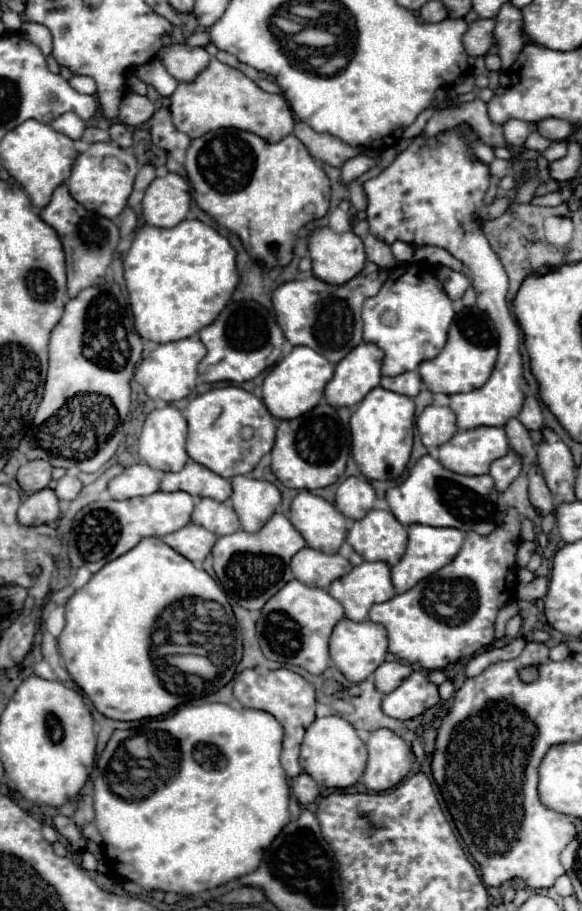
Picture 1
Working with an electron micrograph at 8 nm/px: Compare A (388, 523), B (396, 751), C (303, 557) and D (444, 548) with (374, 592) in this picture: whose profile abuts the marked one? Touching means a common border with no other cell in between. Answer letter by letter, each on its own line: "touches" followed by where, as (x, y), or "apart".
A: touches (378, 560)
B: apart
C: touches (341, 577)
D: touches (391, 580)

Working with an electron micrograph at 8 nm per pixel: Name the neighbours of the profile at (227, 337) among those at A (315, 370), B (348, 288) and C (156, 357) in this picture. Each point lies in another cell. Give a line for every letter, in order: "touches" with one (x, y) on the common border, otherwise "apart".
A: touches (276, 364)
B: touches (279, 325)
C: touches (202, 358)

